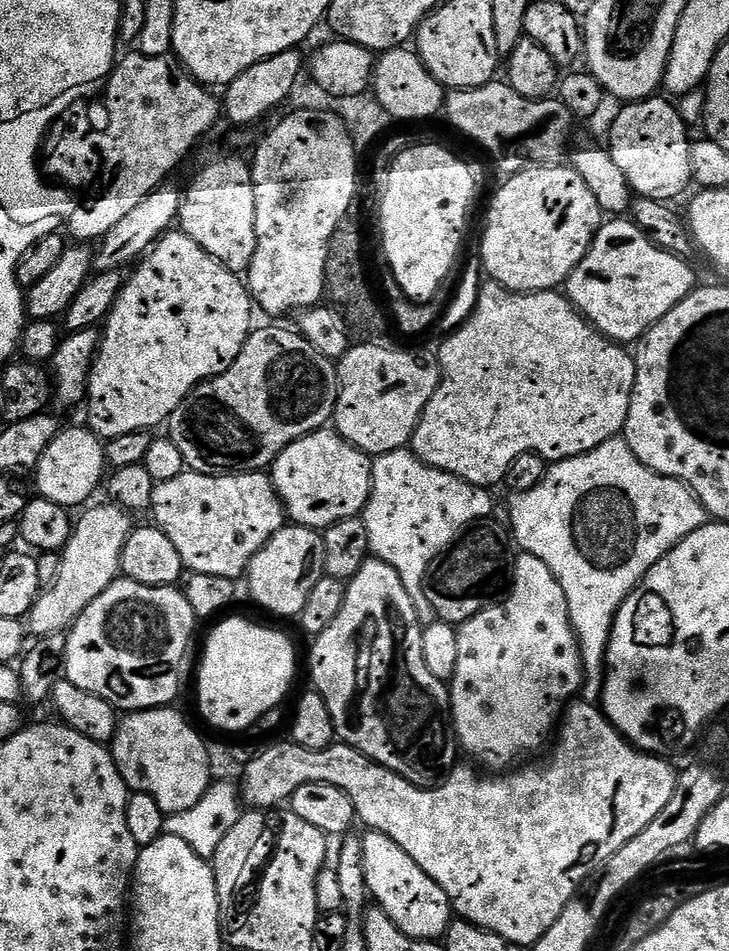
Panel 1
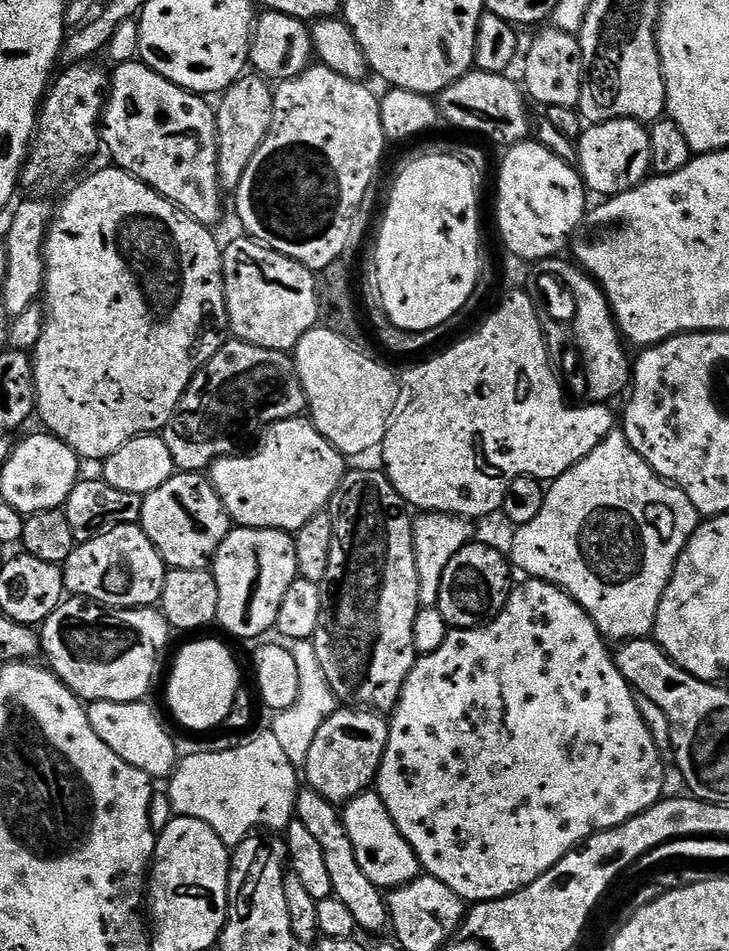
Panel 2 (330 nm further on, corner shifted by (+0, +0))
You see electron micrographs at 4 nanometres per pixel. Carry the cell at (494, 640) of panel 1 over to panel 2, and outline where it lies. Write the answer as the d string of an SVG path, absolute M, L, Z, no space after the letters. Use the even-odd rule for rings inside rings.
M531 578L523 581L525 584L517 583L511 594L508 596L506 606L494 619L489 620L487 624L480 625L479 628L457 628L449 631L448 637L442 642L442 646L438 646L438 650L423 653L417 659L416 665L410 670L410 674L406 678L406 682L402 686L402 694L399 702L394 705L393 716L390 716L388 725L388 745L386 746L386 754L380 763L380 772L374 781L375 791L380 793L382 802L386 806L386 810L390 810L390 818L394 818L394 826L398 826L398 830L406 838L406 842L410 842L410 846L414 850L416 857L420 859L421 869L427 875L438 878L438 882L446 882L446 886L450 886L450 890L454 890L454 894L458 894L466 902L483 902L485 900L501 900L510 894L514 894L518 890L522 890L526 886L530 886L542 874L546 874L561 860L562 857L570 850L570 846L574 840L581 841L582 836L587 836L594 828L603 828L610 830L619 824L625 824L630 818L634 818L638 814L645 812L650 806L654 806L665 795L664 792L664 768L660 765L662 753L658 750L658 746L654 746L654 738L650 738L650 730L646 730L646 722L642 722L642 714L636 705L637 693L626 678L622 678L622 674L618 670L613 653L610 651L609 645L606 643L605 637L600 635L599 628L586 614L586 610L573 596L563 592L560 588L555 588L553 584L547 584L544 580L534 580Z

